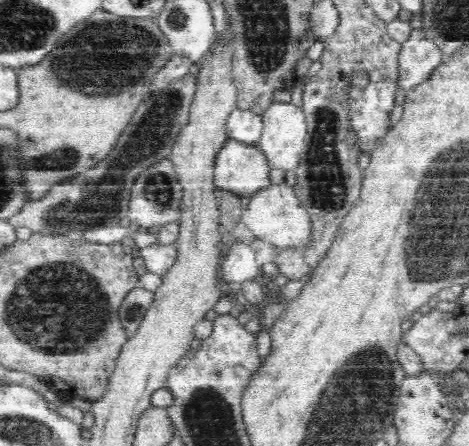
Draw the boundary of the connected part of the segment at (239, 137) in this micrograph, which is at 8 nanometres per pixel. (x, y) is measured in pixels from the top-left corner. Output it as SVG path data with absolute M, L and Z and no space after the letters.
M234 106L224 122L228 140L255 144L260 138L261 130L262 115L256 114L251 108Z

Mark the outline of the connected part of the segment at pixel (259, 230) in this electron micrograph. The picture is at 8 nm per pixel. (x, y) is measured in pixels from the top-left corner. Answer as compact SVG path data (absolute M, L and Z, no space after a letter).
M284 183L270 185L250 196L247 208L241 214L244 225L258 237L258 242L281 249L305 249L311 245L314 224L310 213L296 196L294 187Z

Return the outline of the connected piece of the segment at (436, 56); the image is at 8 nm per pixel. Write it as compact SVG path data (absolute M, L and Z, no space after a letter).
M412 29L400 49L398 59L400 63L400 82L396 84L398 86L401 85L405 92L412 89L424 80L427 80L432 70L440 66L444 58L444 53L438 44L421 33L420 30Z

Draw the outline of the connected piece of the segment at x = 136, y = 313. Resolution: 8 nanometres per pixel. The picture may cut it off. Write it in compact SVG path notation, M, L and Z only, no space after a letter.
M140 285L128 293L119 310L120 320L123 322L128 336L131 337L138 330L140 322L152 306L154 299L155 291Z

